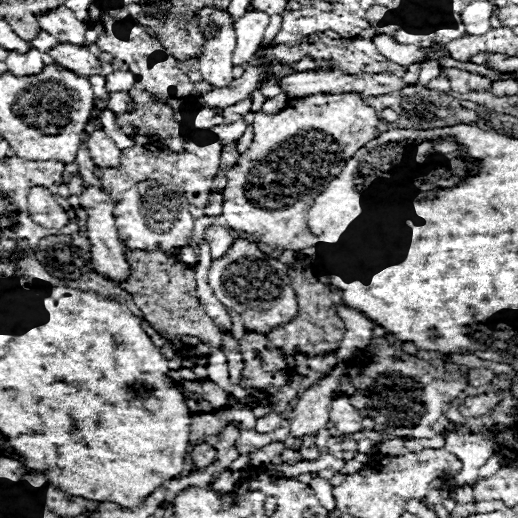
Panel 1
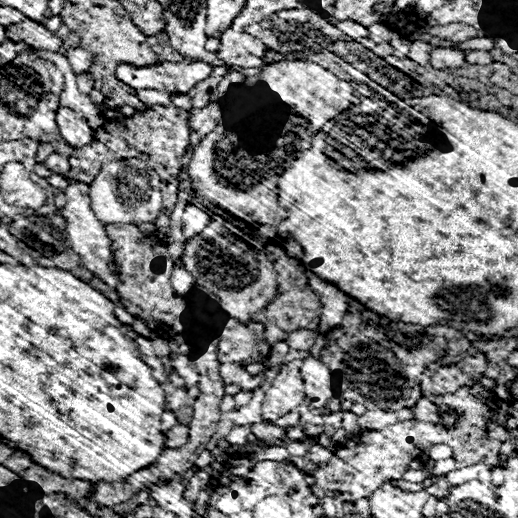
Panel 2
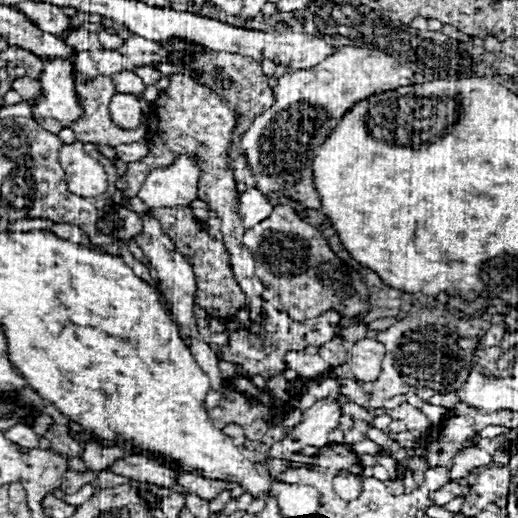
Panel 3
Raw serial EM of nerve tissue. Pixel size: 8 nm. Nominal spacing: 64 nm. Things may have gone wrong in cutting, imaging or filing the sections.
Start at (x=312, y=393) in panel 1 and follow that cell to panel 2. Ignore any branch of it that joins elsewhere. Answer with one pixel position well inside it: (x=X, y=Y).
(x=287, y=393)

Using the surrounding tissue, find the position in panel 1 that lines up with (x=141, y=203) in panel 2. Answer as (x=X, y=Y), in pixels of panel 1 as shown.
(x=168, y=225)

